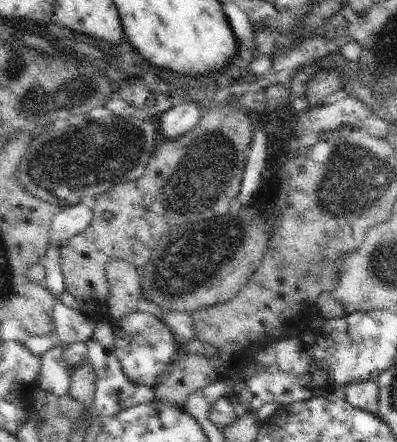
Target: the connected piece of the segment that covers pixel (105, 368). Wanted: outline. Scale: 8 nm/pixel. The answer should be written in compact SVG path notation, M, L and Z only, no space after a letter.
M106 322L95 323L93 333L85 343L87 346L87 360L92 364L96 374L96 388L90 414L102 416L103 424L106 424L110 417L117 415L120 411L152 402L155 399L154 389L132 382L124 374L119 358L115 354L114 329L112 325Z

